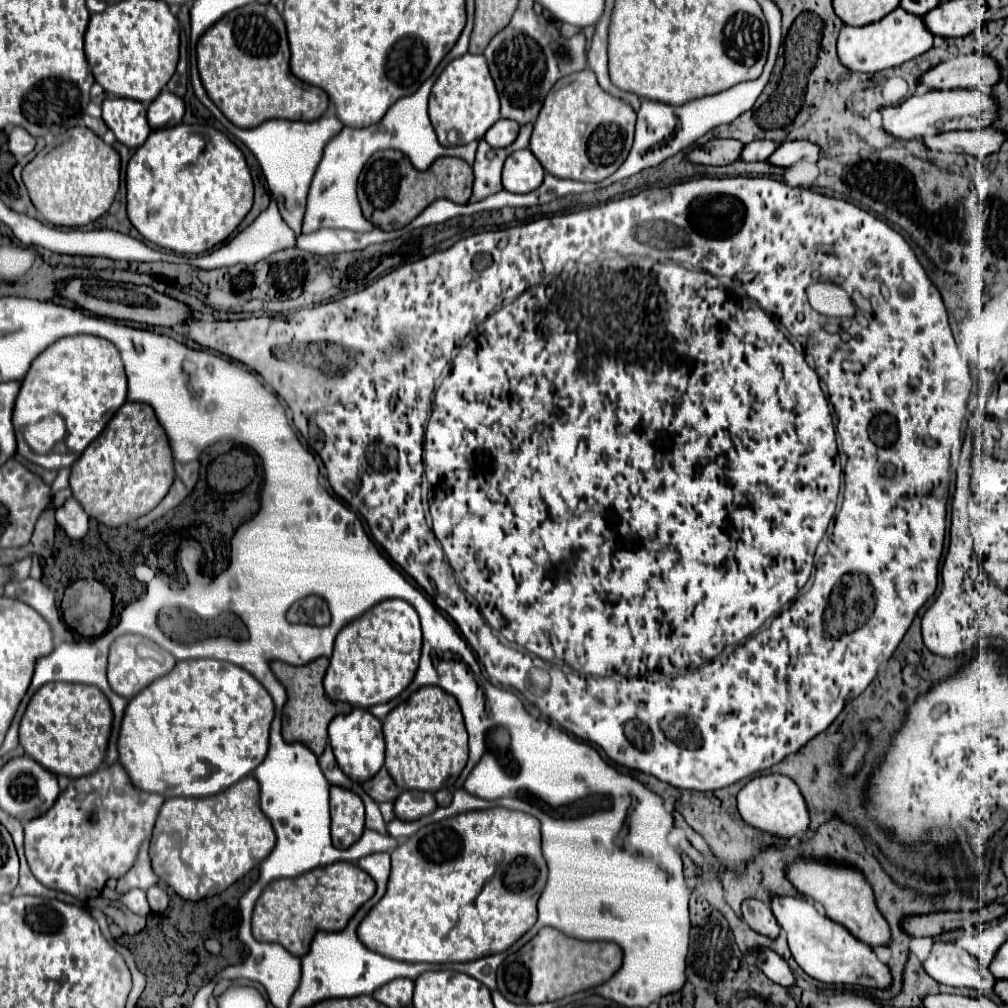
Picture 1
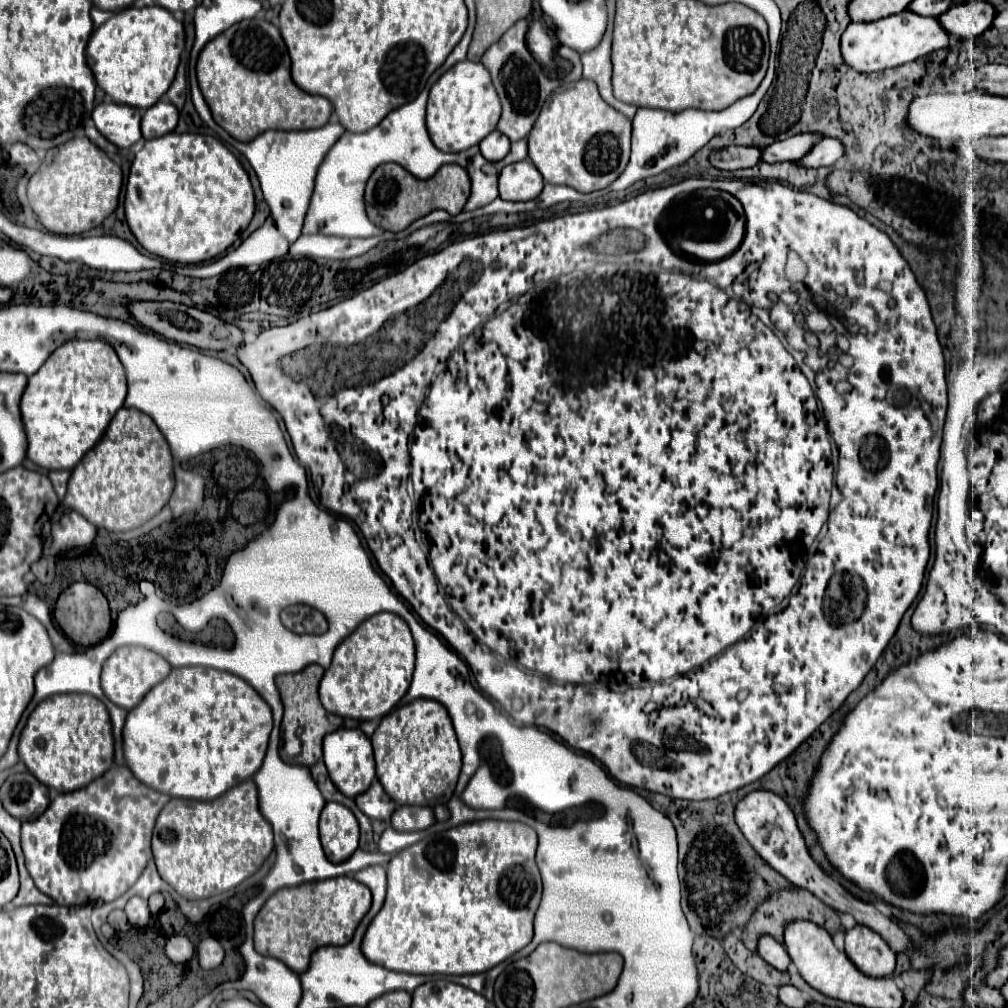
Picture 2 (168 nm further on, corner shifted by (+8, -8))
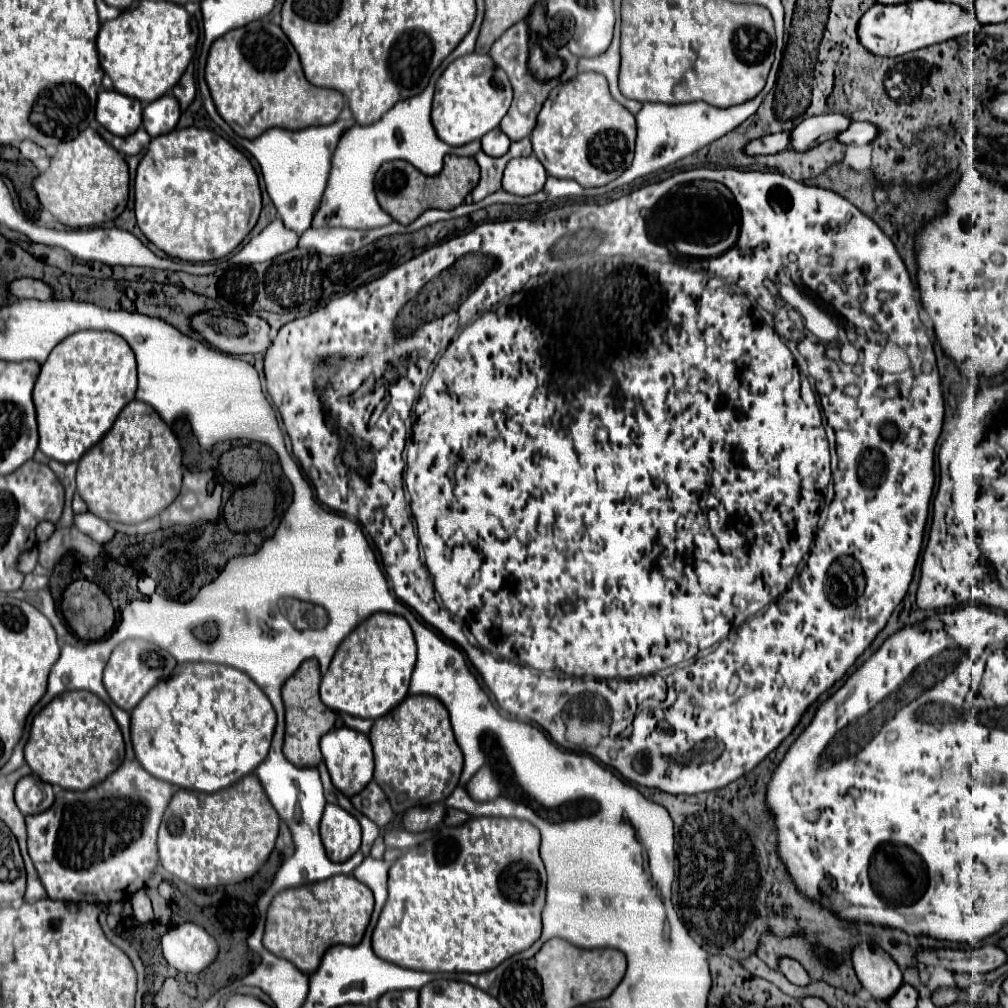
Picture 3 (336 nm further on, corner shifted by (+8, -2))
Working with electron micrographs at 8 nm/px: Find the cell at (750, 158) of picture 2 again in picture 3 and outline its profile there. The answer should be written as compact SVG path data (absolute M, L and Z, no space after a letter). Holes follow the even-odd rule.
M783 131L783 133L775 133L775 135L755 139L753 143L749 143L745 147L745 153L749 153L749 155L769 155L769 153L783 151L789 145L791 145L791 131Z

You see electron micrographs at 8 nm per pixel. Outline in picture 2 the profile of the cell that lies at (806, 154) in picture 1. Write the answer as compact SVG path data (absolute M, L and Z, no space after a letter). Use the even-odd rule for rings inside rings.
M821 139L817 145L811 147L811 151L795 161L797 165L801 167L809 167L809 169L815 169L815 167L829 167L829 165L835 165L835 161L841 157L843 149L841 149L841 143L837 139Z

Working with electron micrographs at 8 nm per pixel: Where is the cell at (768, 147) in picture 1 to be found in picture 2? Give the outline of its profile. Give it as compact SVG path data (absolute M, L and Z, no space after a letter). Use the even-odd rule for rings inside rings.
M803 133L803 135L795 135L789 137L785 141L777 141L773 145L767 145L761 151L761 161L765 163L777 163L777 161L797 161L801 159L815 143L819 135L813 133Z

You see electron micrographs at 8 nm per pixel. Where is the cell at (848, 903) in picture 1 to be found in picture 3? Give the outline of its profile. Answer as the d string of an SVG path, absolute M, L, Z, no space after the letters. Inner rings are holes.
M861 947L861 951L853 951L853 967L863 985L871 993L871 997L879 1003L889 1001L897 989L903 985L903 973L889 955L869 951L869 947Z

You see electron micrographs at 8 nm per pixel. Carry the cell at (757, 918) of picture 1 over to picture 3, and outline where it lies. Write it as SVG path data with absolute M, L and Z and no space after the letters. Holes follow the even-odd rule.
M781 959L779 961L779 971L793 983L793 985L799 985L799 987L805 987L805 985L809 985L809 975L807 975L807 971L795 961L795 959Z

